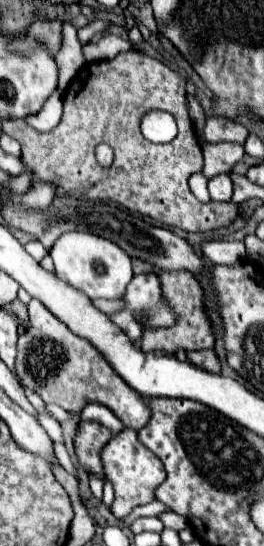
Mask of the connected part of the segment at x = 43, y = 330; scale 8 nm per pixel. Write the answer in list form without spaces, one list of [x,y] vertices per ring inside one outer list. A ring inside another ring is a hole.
[[[38,299],[28,303],[30,325],[18,337],[16,375],[24,387],[34,389],[44,403],[56,403],[66,411],[82,411],[88,403],[106,405],[130,429],[140,429],[148,423],[150,411],[136,391],[132,391],[114,371],[106,359],[92,349],[86,339],[74,335],[60,323]]]

